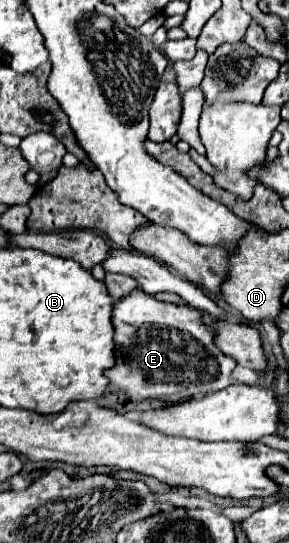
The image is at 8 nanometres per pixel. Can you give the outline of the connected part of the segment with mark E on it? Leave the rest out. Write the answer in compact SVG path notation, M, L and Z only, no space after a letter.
M135 288L113 304L111 322L115 330L115 366L107 368L105 376L111 386L123 390L129 400L141 402L155 398L175 404L193 398L197 384L213 380L221 370L231 372L235 368L235 360L215 346L213 330L203 324L201 312L191 306L159 302Z

